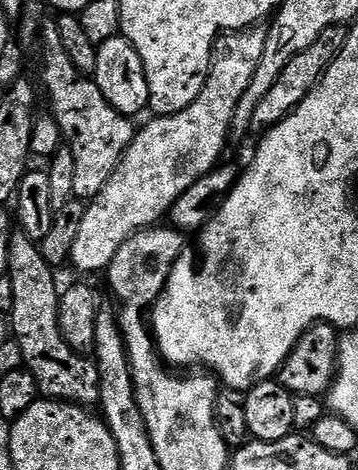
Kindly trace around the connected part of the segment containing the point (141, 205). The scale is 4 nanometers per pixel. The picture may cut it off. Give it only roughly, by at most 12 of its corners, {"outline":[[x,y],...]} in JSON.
{"outline":[[225,32],[199,96],[134,133],[69,262],[115,252],[217,169],[267,44]]}

